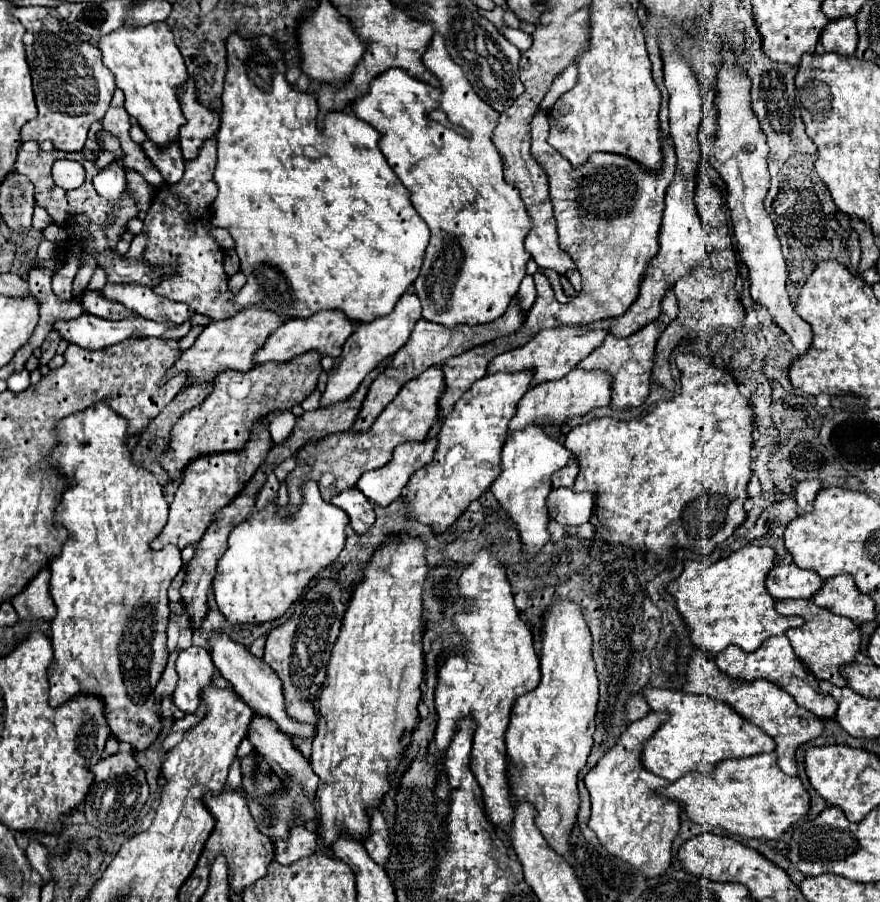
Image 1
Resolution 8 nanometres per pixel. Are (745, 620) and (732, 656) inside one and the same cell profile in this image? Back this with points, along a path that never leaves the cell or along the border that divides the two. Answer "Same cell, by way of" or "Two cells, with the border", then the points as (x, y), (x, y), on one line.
Two cells, with the border (714, 654), (724, 651), (728, 646), (737, 646), (743, 651), (753, 652), (759, 649), (767, 639), (785, 634)

